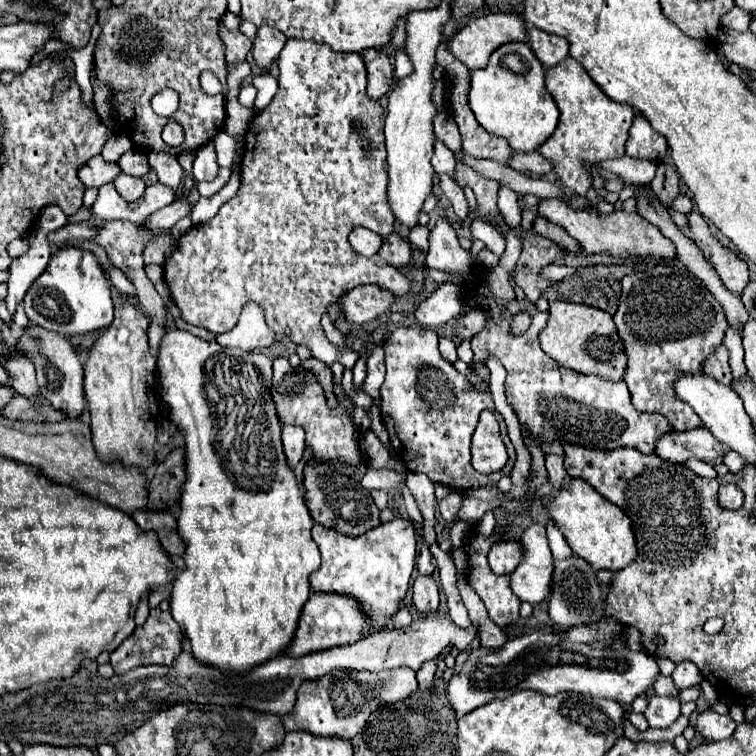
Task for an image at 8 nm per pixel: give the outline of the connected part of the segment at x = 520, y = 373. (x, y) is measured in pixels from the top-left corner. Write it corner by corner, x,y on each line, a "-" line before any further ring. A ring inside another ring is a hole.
474,262
472,266
472,272
470,272
470,280
468,284
462,288
464,292
464,302
468,302
470,306
482,310
486,316
488,316
488,322
484,326
482,332
478,332
474,338
472,338
472,350
474,350
474,362
470,364
470,386
472,390
488,390
488,382
482,380
478,374
476,374
476,364
486,364
486,358
494,356
502,362
502,366
506,368
507,377
504,384
504,394
506,394
506,400
508,404
512,406
514,414
518,416
518,422
522,428
526,428
530,432
530,440
540,446
542,442
554,442
558,440
560,444
572,444
572,446
588,446
588,448
596,448
596,450
616,450
616,448
624,448
624,446
630,446
630,448
636,448
640,450
642,454
652,454
654,452
654,444
656,440
670,432
670,426
668,426
668,420
660,414
646,414
646,412
640,412
632,406
630,402
630,392
626,388
624,382
614,382
614,380
604,380
600,376
584,376
584,374
578,374
578,372
572,372
570,368
564,368
560,364
556,364
556,360
548,358
544,354
544,350
540,348
540,342
538,342
538,332
546,326
546,320
548,320
548,312
540,312
536,308
534,302
530,300
508,300
504,306
492,296
490,292
490,286
488,286
488,268
480,262
-
518,310
528,310
532,314
532,326
522,334
522,336
510,336
508,328
510,328
510,320
512,316
518,312

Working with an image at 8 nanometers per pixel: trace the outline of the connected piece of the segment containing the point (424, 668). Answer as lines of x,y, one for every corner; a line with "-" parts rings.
428,662
428,664
420,666
420,670
418,670
418,686
420,686
420,690
428,690
432,686
434,672
436,672
436,664
434,662

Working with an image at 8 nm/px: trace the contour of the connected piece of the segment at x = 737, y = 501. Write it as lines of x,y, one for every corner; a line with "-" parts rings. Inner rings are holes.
724,484
724,486
720,488
718,498
720,498
720,504
722,504
724,508
736,510
736,508
742,504
742,498
744,498
744,496
742,496
740,488
736,488
734,484

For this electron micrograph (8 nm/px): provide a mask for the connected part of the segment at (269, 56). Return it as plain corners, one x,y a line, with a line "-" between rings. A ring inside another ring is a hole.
262,26
258,28
252,52
256,64
266,72
268,66
278,58
280,50
284,48
284,34
272,26

